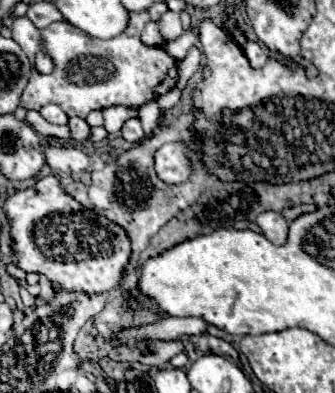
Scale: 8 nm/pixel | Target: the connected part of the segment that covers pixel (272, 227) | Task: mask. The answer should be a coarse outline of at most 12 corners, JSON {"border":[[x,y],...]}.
{"border":[[262,212],[256,224],[272,244],[286,244],[288,222],[278,212]]}

